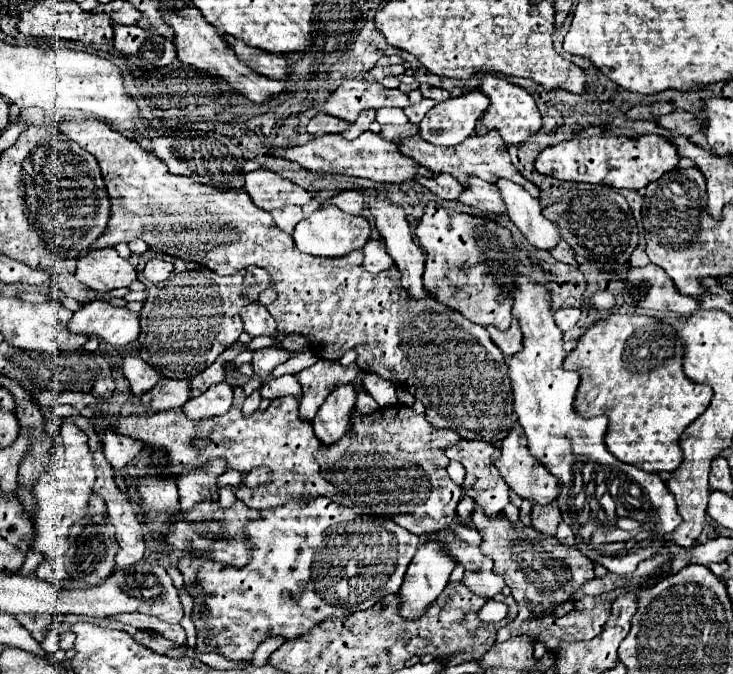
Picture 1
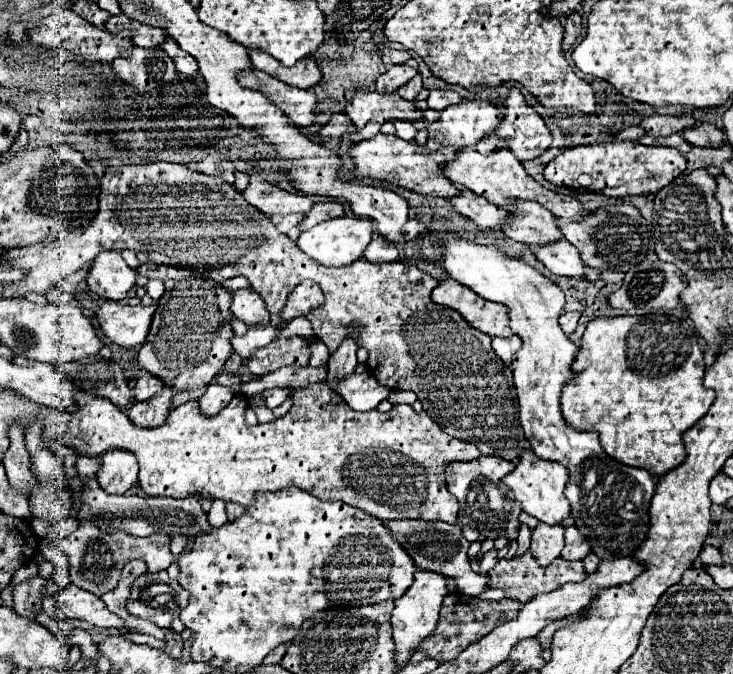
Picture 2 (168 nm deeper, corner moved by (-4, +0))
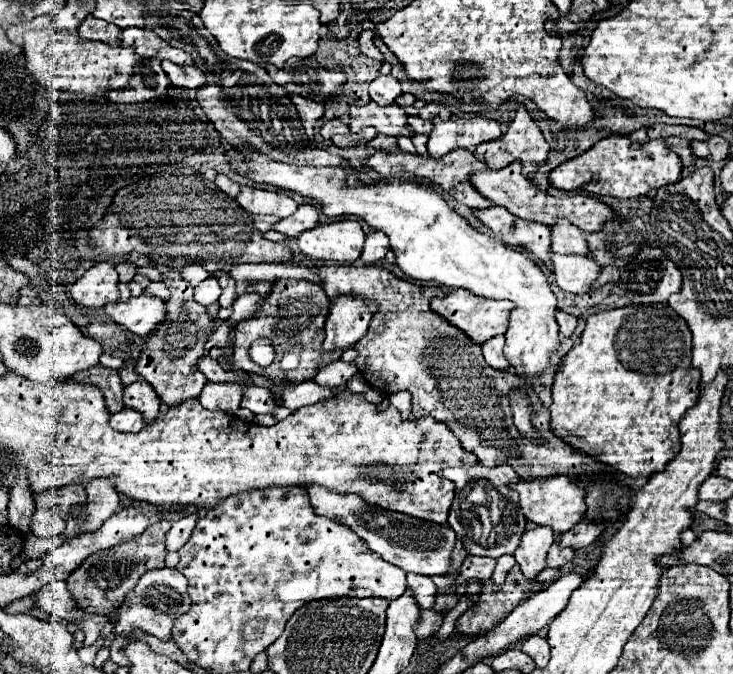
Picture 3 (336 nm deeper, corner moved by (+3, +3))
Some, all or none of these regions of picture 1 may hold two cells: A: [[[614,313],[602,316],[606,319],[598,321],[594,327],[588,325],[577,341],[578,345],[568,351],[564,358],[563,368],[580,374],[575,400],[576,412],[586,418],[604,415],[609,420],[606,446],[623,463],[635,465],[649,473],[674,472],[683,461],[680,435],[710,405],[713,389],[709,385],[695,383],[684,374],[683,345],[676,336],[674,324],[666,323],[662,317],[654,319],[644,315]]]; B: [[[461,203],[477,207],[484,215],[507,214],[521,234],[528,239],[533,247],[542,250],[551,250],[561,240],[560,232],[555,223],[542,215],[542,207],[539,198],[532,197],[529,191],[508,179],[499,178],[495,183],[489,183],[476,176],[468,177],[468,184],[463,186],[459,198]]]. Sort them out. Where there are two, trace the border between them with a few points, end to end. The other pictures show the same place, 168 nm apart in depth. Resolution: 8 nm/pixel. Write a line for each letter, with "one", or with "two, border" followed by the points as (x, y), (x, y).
A: one
B: two, border (495, 183), (501, 198), (507, 213)

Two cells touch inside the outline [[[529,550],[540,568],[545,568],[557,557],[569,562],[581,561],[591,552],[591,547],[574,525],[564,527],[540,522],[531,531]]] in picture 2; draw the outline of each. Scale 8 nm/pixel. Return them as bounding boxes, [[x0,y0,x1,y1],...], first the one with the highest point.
[[529,522,565,568],[560,526,591,562]]

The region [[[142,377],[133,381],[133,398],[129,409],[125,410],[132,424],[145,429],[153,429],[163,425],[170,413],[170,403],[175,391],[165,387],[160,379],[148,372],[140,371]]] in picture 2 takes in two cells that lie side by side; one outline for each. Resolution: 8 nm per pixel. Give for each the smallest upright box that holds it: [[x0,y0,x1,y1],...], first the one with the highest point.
[[133,371,165,402],[125,387,175,429]]

